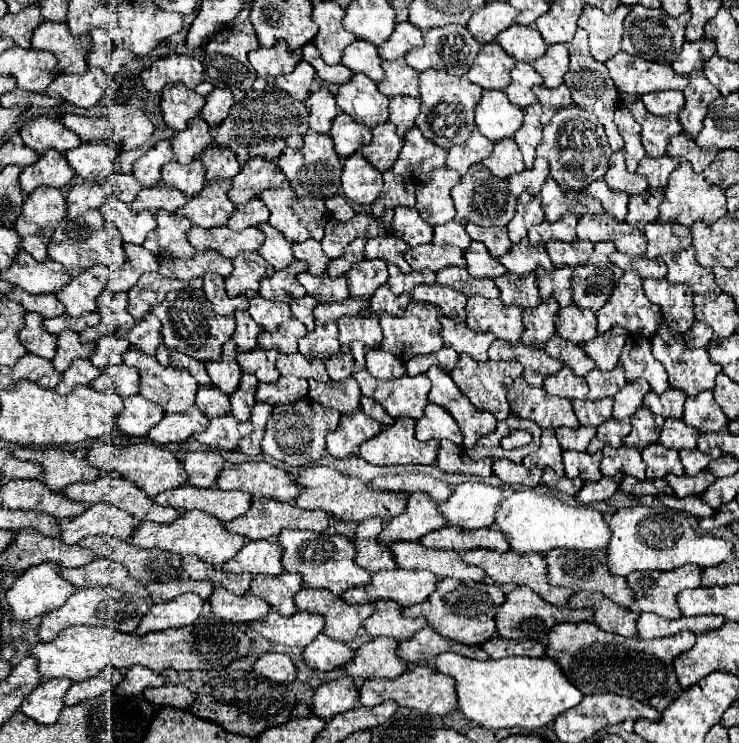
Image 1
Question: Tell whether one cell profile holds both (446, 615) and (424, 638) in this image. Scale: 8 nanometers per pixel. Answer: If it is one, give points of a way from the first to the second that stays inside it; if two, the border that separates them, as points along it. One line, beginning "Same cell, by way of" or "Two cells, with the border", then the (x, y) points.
Two cells, with the border (426, 626), (429, 626), (441, 637), (457, 641), (458, 644), (481, 646)

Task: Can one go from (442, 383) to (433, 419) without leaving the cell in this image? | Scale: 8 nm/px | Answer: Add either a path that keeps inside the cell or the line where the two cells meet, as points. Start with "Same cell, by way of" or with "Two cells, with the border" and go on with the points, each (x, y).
Two cells, with the border (430, 402), (443, 407), (453, 416), (464, 437), (462, 447)

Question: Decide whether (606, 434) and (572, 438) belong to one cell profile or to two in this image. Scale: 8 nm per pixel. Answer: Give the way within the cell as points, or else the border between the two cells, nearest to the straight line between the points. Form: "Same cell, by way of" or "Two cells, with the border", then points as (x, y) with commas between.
Two cells, with the border (586, 452), (589, 443), (595, 438), (595, 435), (597, 434), (597, 428)

